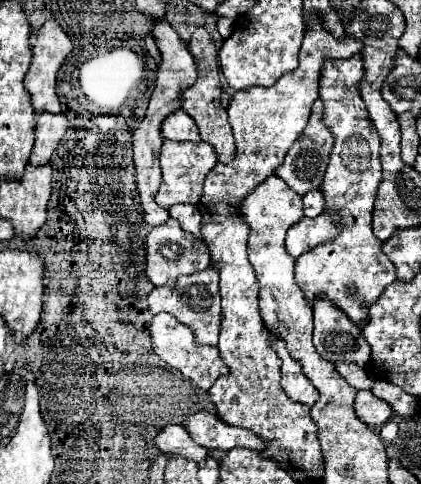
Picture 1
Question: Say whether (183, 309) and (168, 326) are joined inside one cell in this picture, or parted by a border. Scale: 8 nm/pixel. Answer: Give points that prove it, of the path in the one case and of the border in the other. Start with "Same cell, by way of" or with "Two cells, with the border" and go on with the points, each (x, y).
Two cells, with the border (154, 315), (167, 313), (174, 316), (181, 324), (185, 324), (185, 326), (188, 326), (193, 331), (199, 344), (217, 347)

